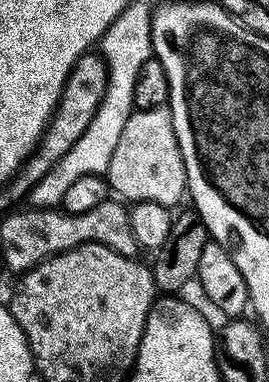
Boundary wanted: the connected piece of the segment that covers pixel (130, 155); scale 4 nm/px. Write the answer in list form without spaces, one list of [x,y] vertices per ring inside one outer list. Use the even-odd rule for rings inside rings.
[[[171,108],[141,109],[126,119],[126,128],[118,139],[118,147],[114,147],[106,180],[109,190],[128,203],[145,201],[175,207],[183,197],[185,200],[188,180],[182,151],[174,135]]]

